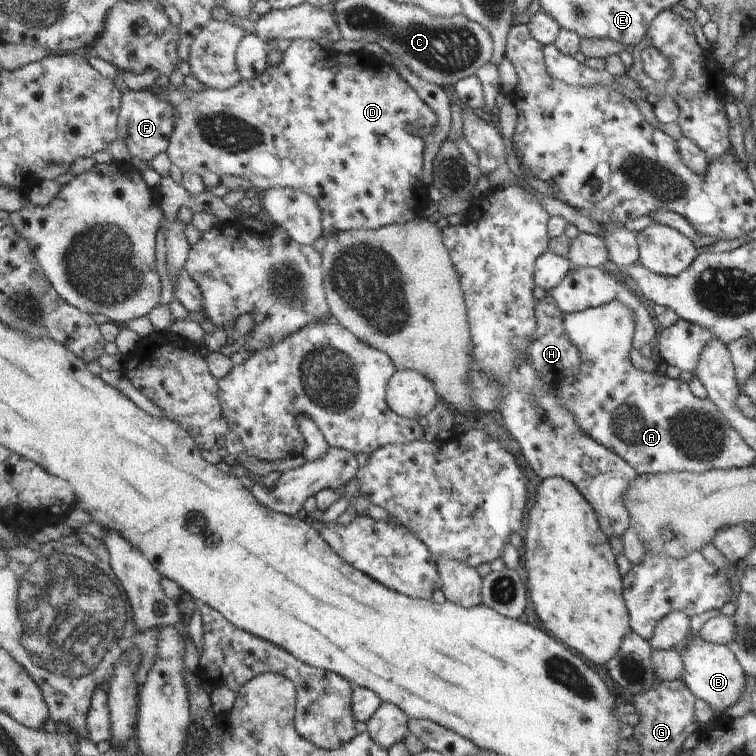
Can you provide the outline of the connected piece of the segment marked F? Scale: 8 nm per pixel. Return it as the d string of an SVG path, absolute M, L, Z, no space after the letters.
M151 90L127 91L122 95L122 111L118 118L118 138L127 143L132 156L149 162L161 152L168 152L174 127L174 105Z

